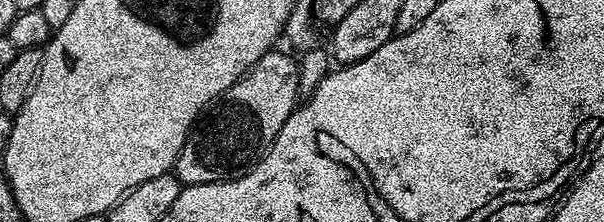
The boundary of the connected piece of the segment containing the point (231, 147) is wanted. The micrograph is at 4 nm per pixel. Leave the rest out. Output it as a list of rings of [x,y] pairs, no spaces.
[[[273,48],[267,54],[262,56],[262,60],[258,60],[258,64],[254,64],[245,74],[239,78],[234,85],[219,99],[218,104],[213,104],[196,119],[192,131],[186,136],[186,140],[182,144],[180,154],[176,158],[174,173],[176,179],[184,186],[193,186],[194,184],[210,184],[211,182],[226,182],[249,170],[264,157],[264,154],[274,144],[274,140],[278,136],[278,132],[282,132],[282,124],[286,124],[288,117],[296,111],[300,93],[298,92],[298,76],[299,65],[297,59],[291,53],[283,54],[280,48]]]

